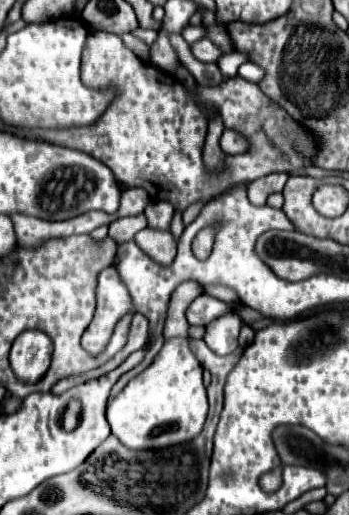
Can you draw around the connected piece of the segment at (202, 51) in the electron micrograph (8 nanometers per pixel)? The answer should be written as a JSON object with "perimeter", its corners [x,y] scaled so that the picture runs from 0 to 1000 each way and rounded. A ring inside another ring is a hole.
{"perimeter":[[[596,74],[567,78],[562,85],[550,85],[550,105],[573,117],[573,120],[596,120],[596,124],[619,124],[625,113],[636,109],[630,89],[619,89],[613,82],[602,82]]]}

